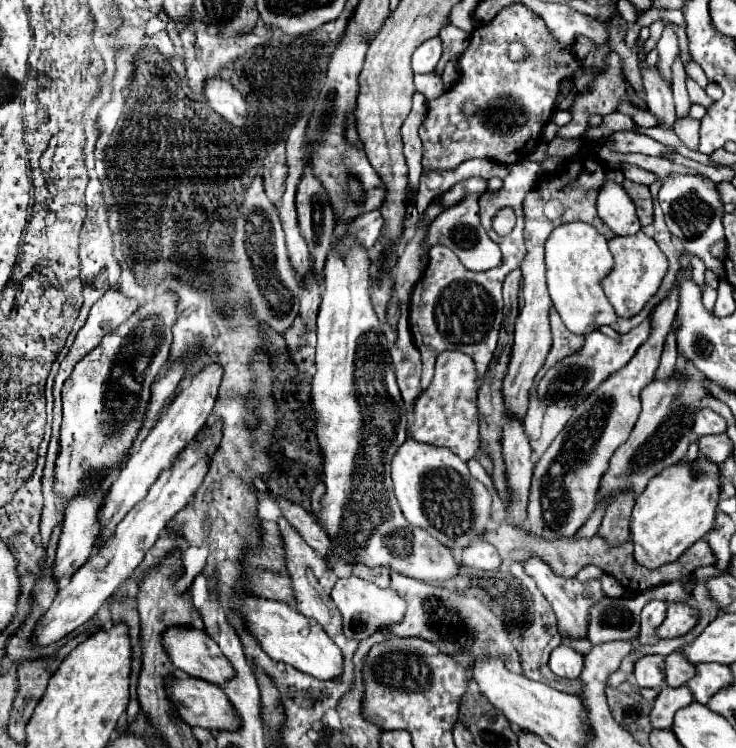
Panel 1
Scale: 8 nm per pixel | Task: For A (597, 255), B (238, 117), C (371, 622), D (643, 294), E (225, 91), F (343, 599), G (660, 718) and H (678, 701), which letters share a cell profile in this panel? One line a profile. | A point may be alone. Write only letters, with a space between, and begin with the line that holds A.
A
B E
C F
D
G H

